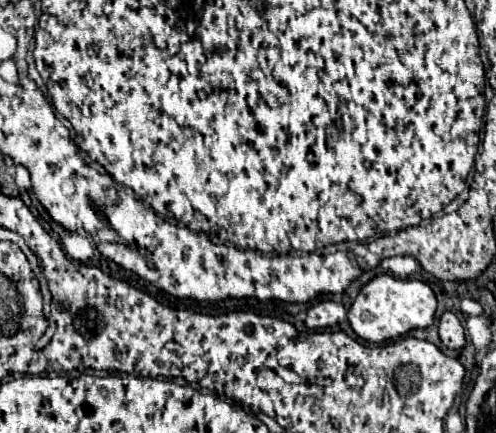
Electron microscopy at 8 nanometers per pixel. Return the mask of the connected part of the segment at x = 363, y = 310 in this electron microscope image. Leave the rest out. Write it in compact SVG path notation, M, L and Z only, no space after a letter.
M382 273L360 289L356 301L348 311L348 321L358 337L370 343L384 343L408 333L410 329L432 325L434 313L436 295L426 283L416 279L396 279L392 275Z

